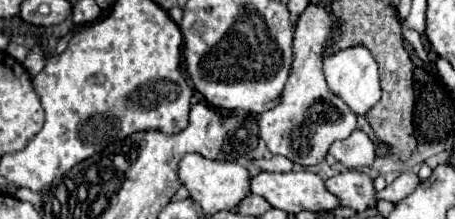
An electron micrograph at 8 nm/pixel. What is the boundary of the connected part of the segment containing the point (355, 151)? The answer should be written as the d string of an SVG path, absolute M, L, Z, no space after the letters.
M355 130L355 132L351 132L349 138L337 140L335 144L331 144L329 154L347 168L363 168L363 166L373 164L375 144L371 142L371 138L365 132Z

